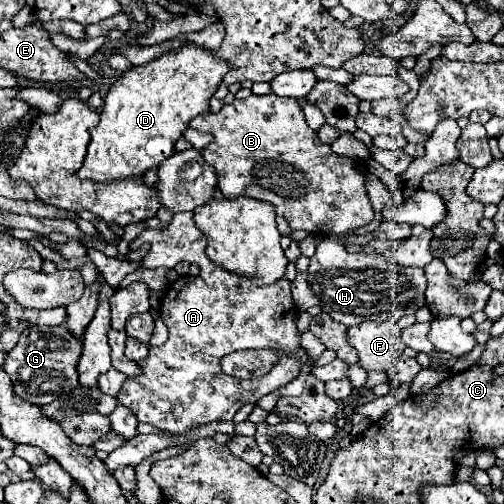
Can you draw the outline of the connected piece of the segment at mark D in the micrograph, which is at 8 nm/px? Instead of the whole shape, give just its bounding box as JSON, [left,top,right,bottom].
[77,43,229,183]

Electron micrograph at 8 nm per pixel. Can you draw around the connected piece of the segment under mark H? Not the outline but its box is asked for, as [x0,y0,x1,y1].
[291,237,427,327]

